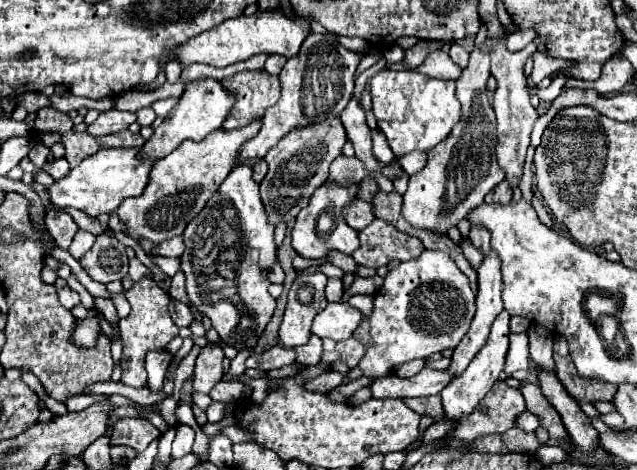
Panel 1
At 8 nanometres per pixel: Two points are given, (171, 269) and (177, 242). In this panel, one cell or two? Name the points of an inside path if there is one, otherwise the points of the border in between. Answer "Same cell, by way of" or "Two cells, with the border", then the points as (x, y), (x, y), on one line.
Two cells, with the border (149, 255), (179, 258)

